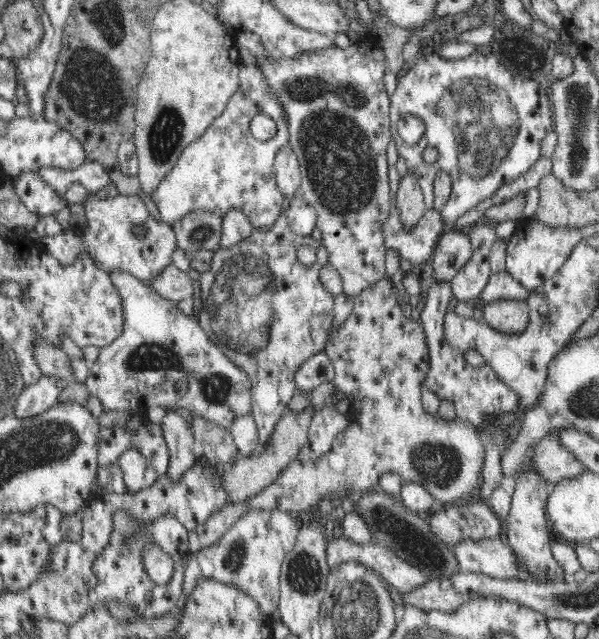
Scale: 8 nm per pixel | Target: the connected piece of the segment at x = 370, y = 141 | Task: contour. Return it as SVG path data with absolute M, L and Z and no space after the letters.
M241 31L236 34L236 43L239 46L244 46L247 50L250 50L251 54L256 57L257 66L263 75L265 75L265 81L269 83L271 91L275 93L275 96L281 101L281 105L285 109L285 115L287 115L287 123L289 123L289 142L288 144L294 150L298 161L300 162L300 172L302 182L298 194L300 194L307 203L313 206L316 210L317 221L316 227L321 231L321 241L325 246L325 251L328 254L328 264L334 266L341 275L342 278L342 292L347 296L356 297L361 294L366 288L373 286L378 280L385 277L386 272L386 247L384 240L383 224L388 220L391 204L393 203L393 197L390 192L390 181L388 176L388 162L387 162L387 144L391 142L392 134L390 131L390 99L385 91L385 85L383 84L383 75L387 69L385 64L385 53L383 53L383 47L379 44L375 46L367 46L365 48L358 48L357 44L349 45L348 47L341 49L341 47L329 46L329 48L323 48L323 50L317 50L316 52L305 52L305 54L299 54L297 58L268 58L266 56L266 50L264 49L262 40L258 34L249 31Z

